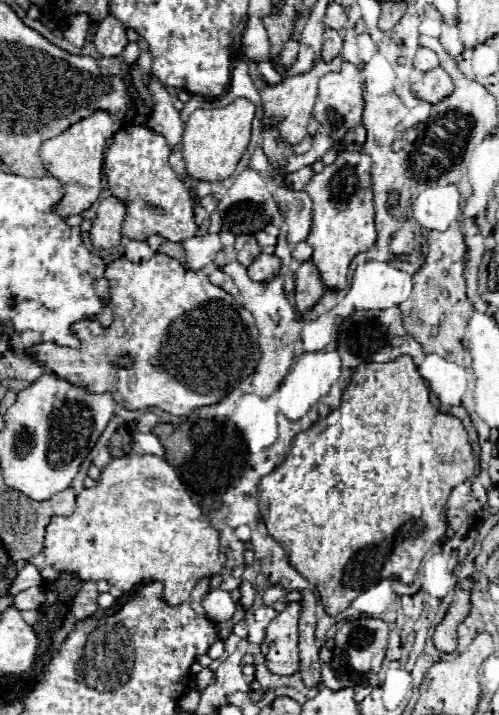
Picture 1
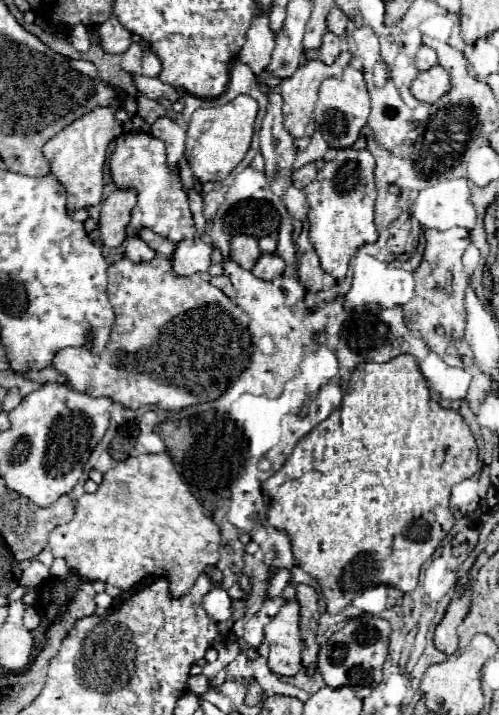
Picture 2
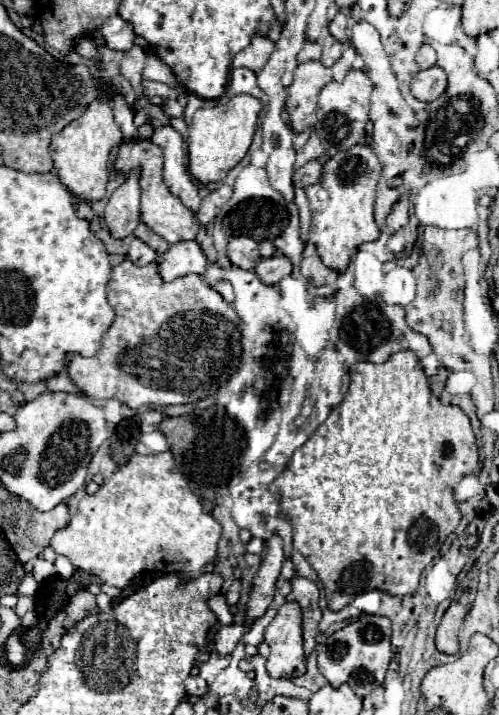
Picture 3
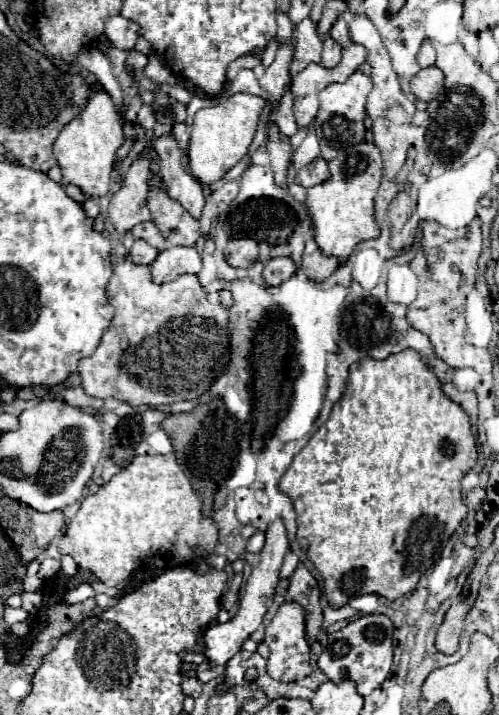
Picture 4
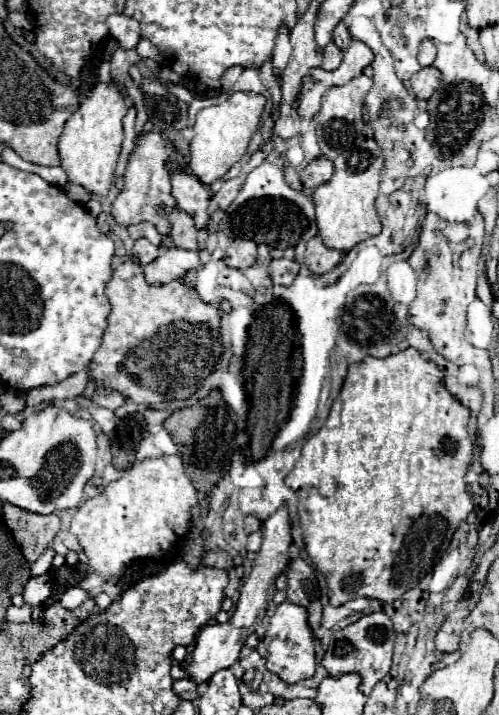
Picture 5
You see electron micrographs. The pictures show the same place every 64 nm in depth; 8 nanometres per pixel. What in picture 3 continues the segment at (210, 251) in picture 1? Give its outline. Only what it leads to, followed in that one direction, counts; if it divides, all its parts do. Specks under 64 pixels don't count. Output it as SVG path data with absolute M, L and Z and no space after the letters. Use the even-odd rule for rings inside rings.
M184 240L172 244L168 252L162 254L160 276L164 280L174 280L186 274L204 274L208 258L196 240Z

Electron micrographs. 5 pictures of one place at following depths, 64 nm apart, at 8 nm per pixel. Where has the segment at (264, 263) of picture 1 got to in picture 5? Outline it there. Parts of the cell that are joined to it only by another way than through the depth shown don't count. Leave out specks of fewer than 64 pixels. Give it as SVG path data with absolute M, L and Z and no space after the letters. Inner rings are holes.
M278 258L278 260L272 260L270 266L268 266L268 272L270 272L270 278L274 284L282 284L282 286L290 286L298 274L300 266L296 260L288 260L288 258Z

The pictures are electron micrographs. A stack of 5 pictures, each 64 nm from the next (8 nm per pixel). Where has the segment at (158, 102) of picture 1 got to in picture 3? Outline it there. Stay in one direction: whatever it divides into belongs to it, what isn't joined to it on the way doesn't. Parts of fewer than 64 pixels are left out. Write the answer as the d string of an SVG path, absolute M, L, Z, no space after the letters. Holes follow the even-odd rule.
M162 126L162 128L154 130L150 140L156 142L164 150L164 180L166 180L168 188L176 196L180 196L180 200L190 210L198 212L202 198L198 194L198 186L192 182L192 178L184 166L186 146L184 146L182 134L178 130L174 130L172 126Z

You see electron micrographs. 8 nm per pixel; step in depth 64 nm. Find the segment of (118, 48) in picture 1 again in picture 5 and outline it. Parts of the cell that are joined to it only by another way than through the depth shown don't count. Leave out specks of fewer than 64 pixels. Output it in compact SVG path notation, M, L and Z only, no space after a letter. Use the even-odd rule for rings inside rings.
M112 14L106 18L108 34L118 40L120 48L134 48L140 40L140 24L134 18L128 18L124 14Z

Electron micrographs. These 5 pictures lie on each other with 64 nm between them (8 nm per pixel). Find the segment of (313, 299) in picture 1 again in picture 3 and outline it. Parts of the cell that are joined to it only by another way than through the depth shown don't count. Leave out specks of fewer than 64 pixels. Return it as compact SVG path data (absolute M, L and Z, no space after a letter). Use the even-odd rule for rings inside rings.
M306 244L306 248L304 248L304 254L302 254L302 274L310 280L312 286L322 286L326 276L330 274L330 270L322 264L314 244Z

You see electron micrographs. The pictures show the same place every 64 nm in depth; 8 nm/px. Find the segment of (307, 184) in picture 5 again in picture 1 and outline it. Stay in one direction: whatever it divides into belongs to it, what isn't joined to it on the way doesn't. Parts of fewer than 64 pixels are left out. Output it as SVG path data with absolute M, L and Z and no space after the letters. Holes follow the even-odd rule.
M306 166L306 168L298 170L298 172L286 174L284 182L286 182L286 186L292 188L292 190L304 190L304 186L310 182L310 178L312 178L312 168Z

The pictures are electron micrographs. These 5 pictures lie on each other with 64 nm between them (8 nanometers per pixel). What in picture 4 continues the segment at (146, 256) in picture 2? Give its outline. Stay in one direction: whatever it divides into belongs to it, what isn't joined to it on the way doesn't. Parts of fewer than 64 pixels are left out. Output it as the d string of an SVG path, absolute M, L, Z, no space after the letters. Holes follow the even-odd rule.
M134 240L132 250L130 250L130 260L134 264L152 264L158 256L158 250L152 248L148 242L144 240Z

